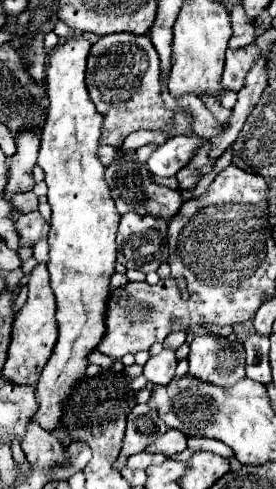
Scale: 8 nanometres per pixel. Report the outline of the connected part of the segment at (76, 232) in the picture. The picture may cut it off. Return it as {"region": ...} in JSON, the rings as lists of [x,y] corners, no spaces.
{"region":[[[80,34],[66,40],[54,54],[50,54],[46,76],[50,108],[42,132],[38,164],[46,172],[48,204],[52,208],[48,272],[58,302],[58,342],[36,386],[38,410],[32,416],[32,422],[48,432],[64,428],[62,402],[66,402],[74,386],[86,378],[88,356],[106,334],[106,300],[110,298],[110,278],[116,272],[116,232],[120,214],[104,180],[106,168],[96,154],[102,118],[84,84],[90,46],[92,40],[86,40]]]}

